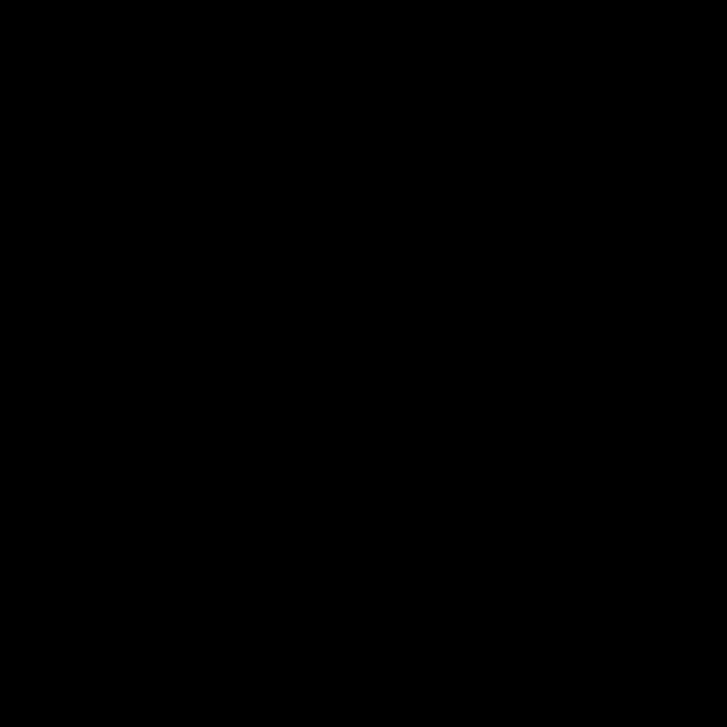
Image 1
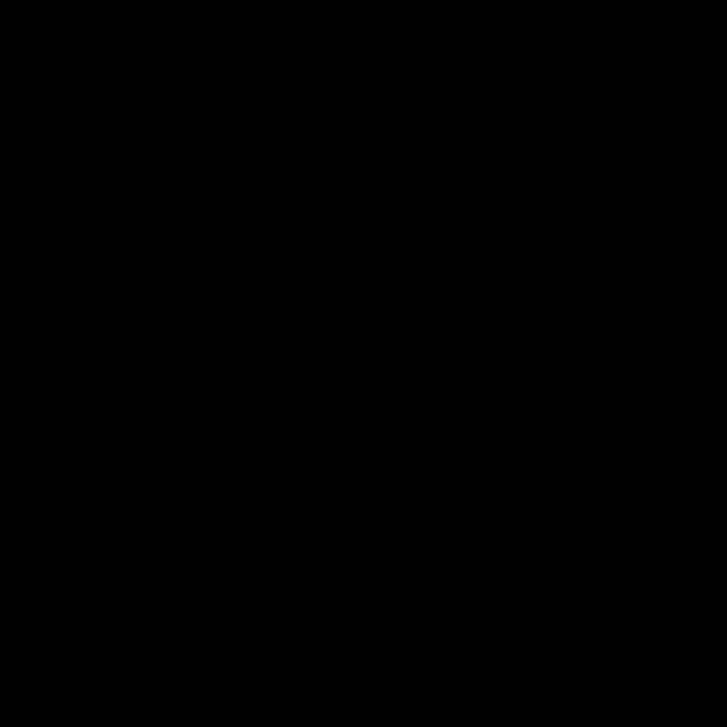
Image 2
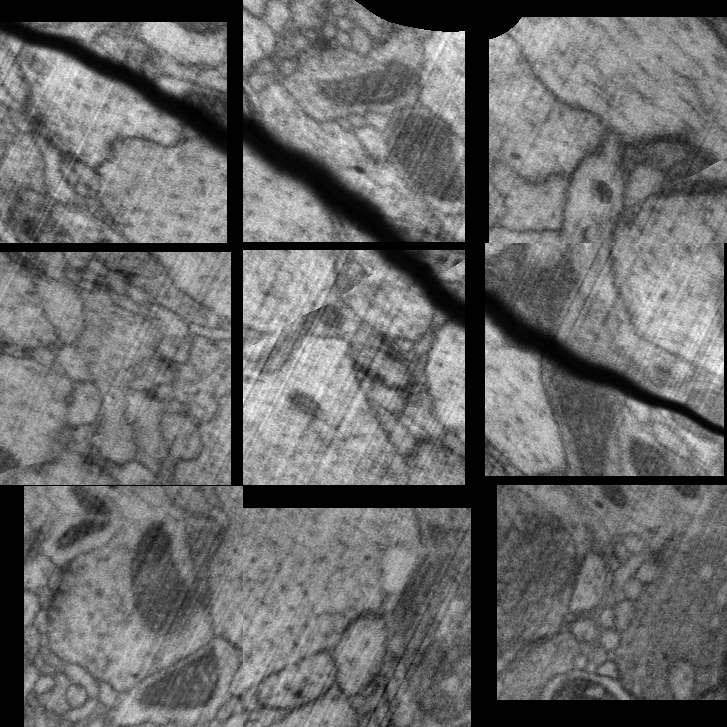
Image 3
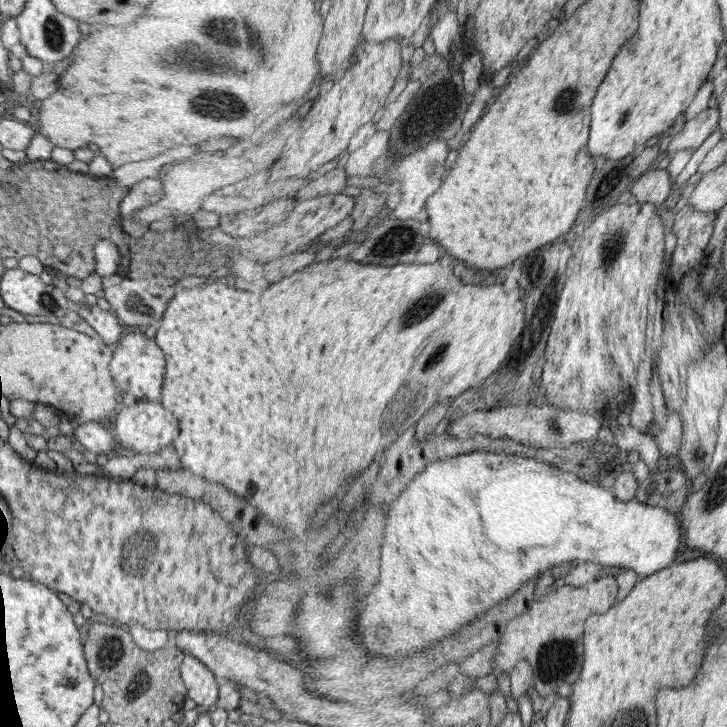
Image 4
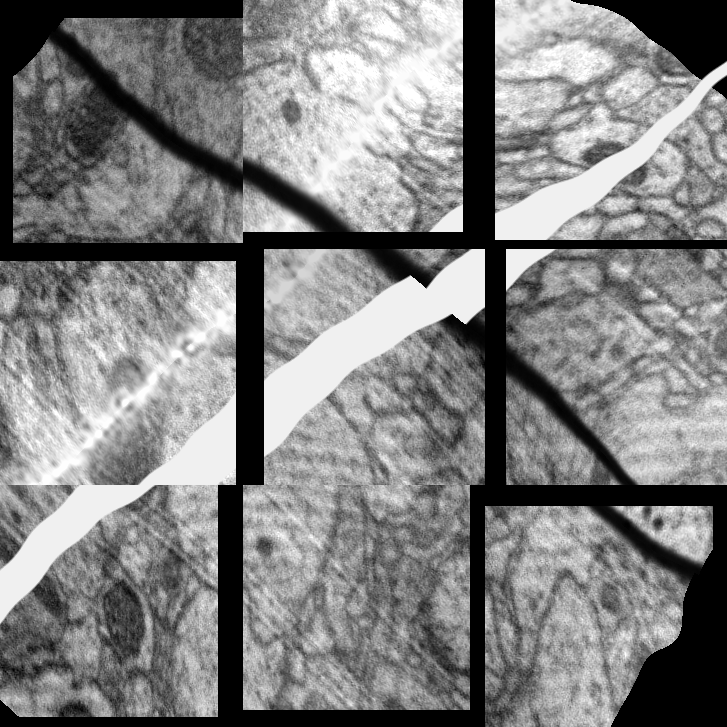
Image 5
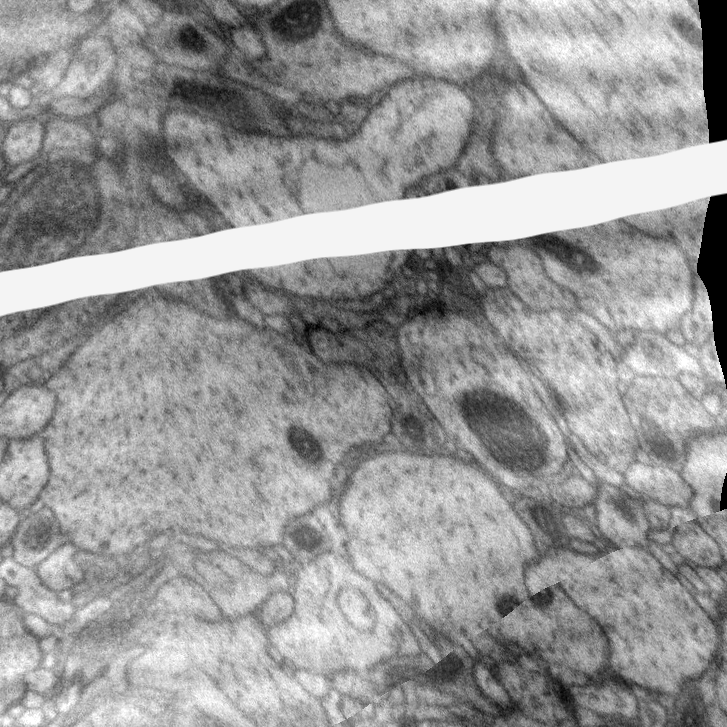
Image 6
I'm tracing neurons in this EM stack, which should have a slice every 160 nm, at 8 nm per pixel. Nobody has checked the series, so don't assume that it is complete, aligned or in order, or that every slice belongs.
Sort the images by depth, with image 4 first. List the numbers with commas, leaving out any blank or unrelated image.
4, 6, 5, 3

